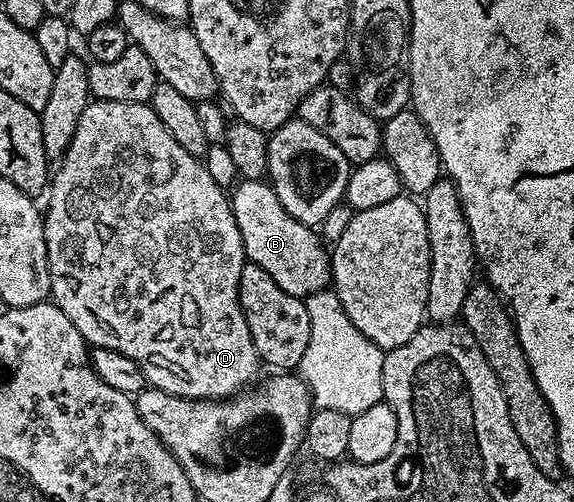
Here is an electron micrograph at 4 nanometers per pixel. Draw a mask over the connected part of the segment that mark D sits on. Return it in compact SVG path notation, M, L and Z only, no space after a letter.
M91 100L84 107L72 141L56 166L58 170L55 173L53 170L48 181L50 202L44 205L42 222L50 268L50 297L54 304L64 311L64 315L68 315L68 319L72 319L72 323L76 323L76 331L80 331L80 335L91 346L128 355L128 359L132 359L140 371L144 371L147 382L153 388L197 401L221 401L238 395L257 375L260 362L248 331L248 323L244 319L244 311L238 302L240 271L248 262L227 190L218 185L212 175L208 175L205 164L199 158L188 155L188 151L184 151L184 147L180 147L180 143L168 135L168 127L160 123L160 115L156 115L148 103L141 105Z

